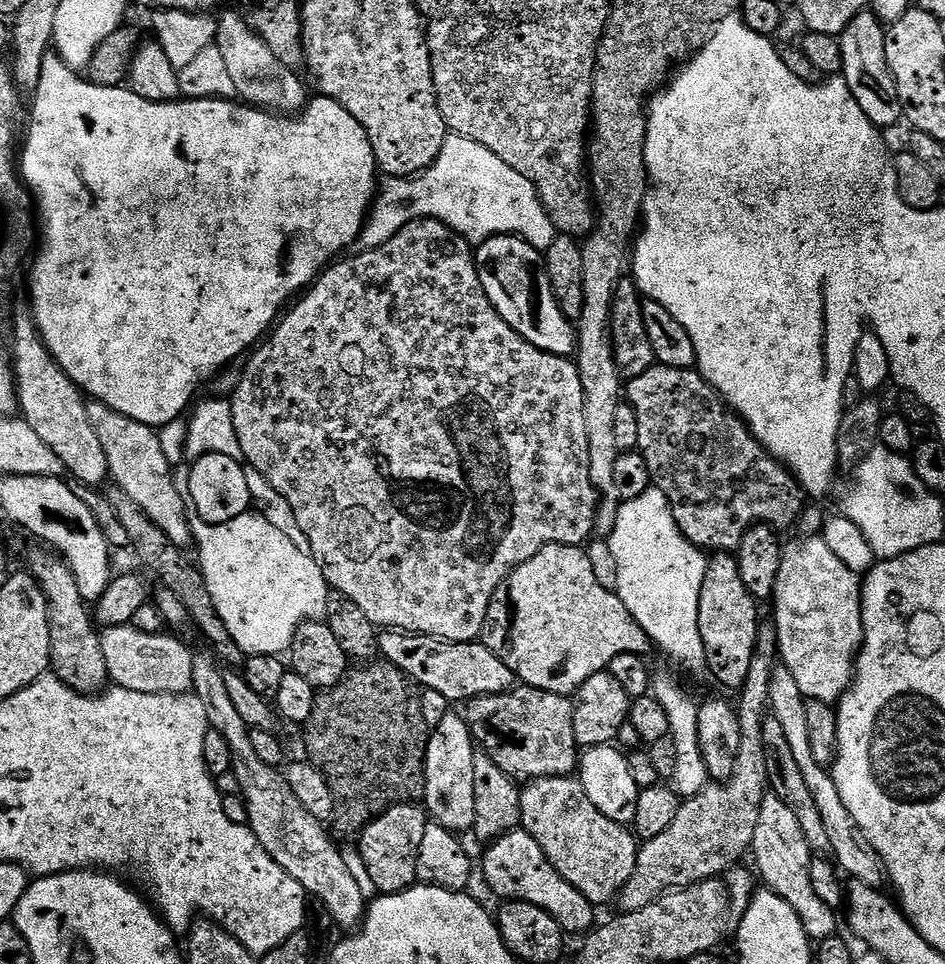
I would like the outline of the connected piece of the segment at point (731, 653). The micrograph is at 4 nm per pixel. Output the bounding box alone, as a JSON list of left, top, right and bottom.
[698,553,760,690]

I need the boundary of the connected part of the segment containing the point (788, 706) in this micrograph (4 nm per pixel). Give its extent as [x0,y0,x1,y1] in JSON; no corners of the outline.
[768,666,886,889]

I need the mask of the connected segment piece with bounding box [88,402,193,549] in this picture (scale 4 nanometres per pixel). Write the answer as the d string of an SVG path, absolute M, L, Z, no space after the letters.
M99 402L88 404L88 417L90 426L94 426L94 434L98 434L98 442L102 442L111 483L117 488L126 490L126 494L130 494L130 498L134 498L134 502L138 502L142 514L146 514L146 518L150 518L150 522L154 522L154 526L158 526L158 530L162 530L166 534L166 538L170 538L170 542L174 542L174 546L187 549L193 543L190 508L186 503L186 496L181 485L179 488L175 478L172 477L174 465L168 461L166 454L162 454L159 431L149 424L134 422L134 418L126 418L126 414L118 414L118 410L110 410L110 406Z

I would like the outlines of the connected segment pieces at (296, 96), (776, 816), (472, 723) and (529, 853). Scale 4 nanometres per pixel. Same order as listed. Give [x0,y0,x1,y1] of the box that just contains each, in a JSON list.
[[214,11,310,114],[750,794,837,942],[466,686,578,782],[484,832,597,934]]

